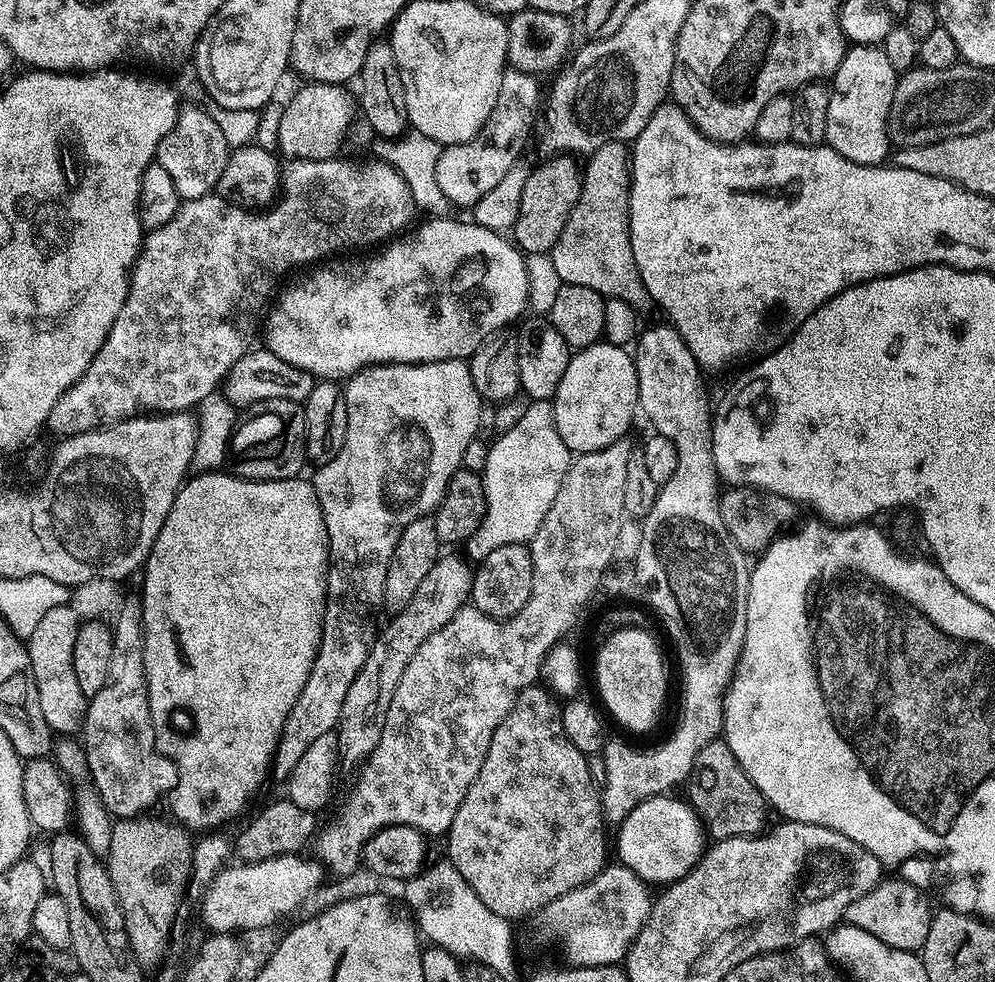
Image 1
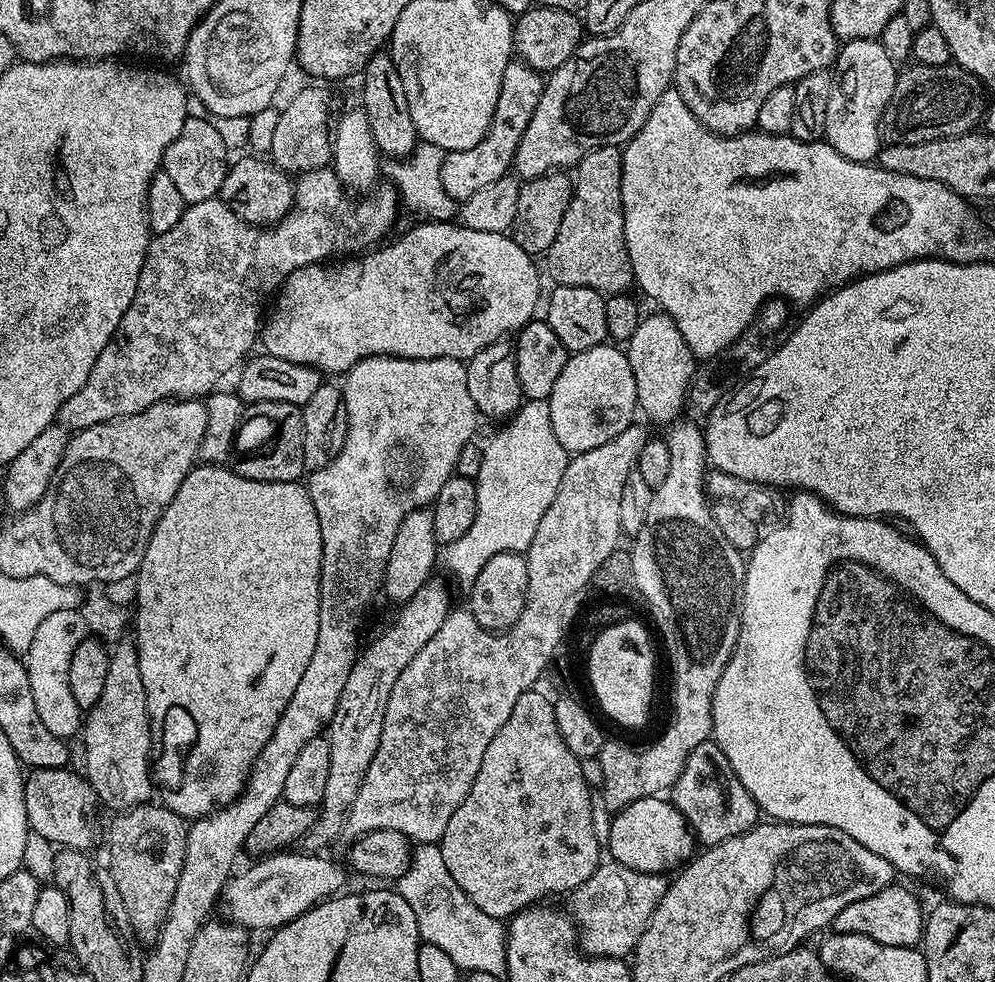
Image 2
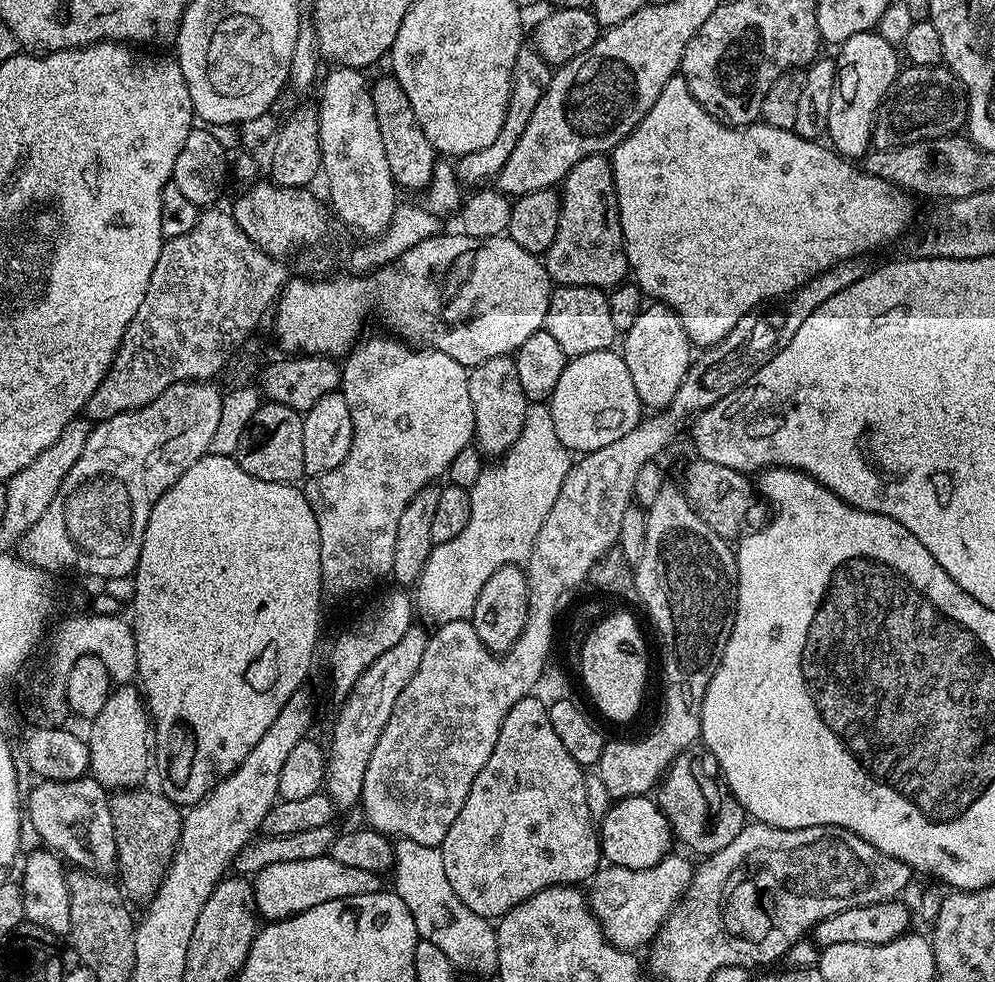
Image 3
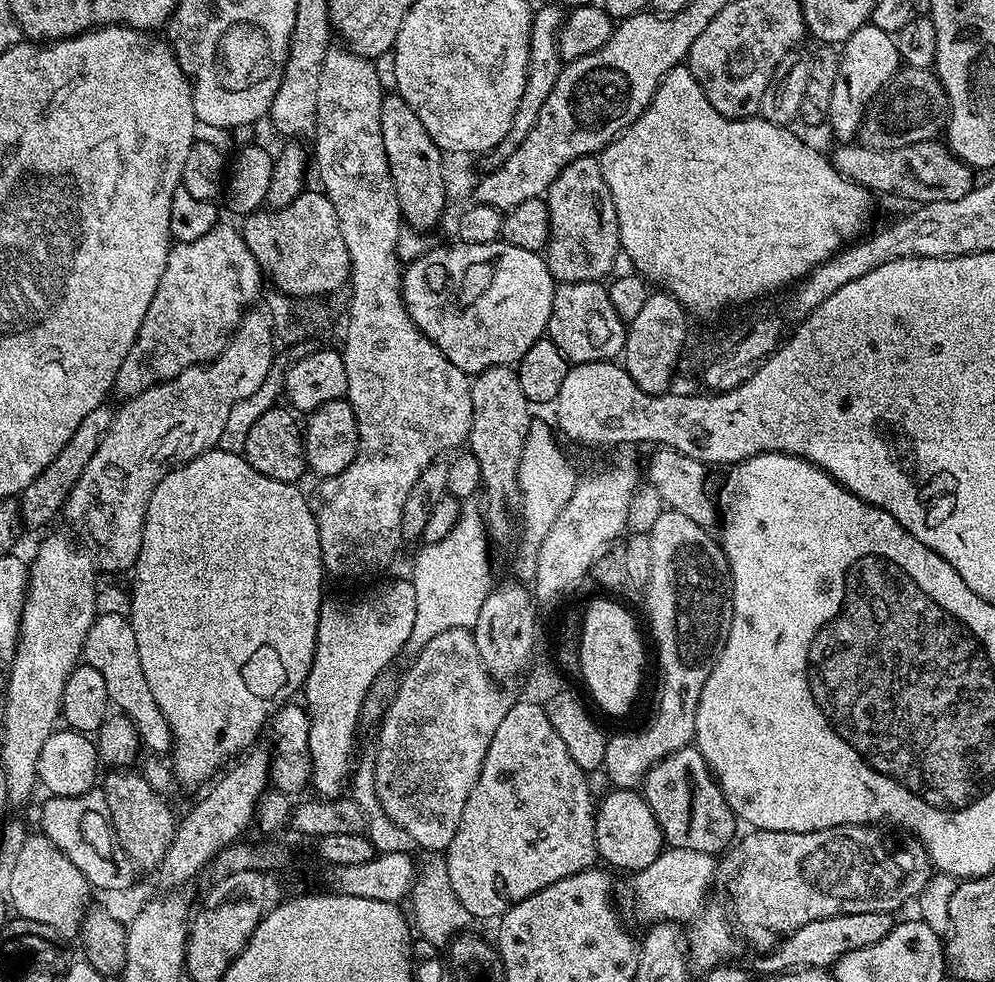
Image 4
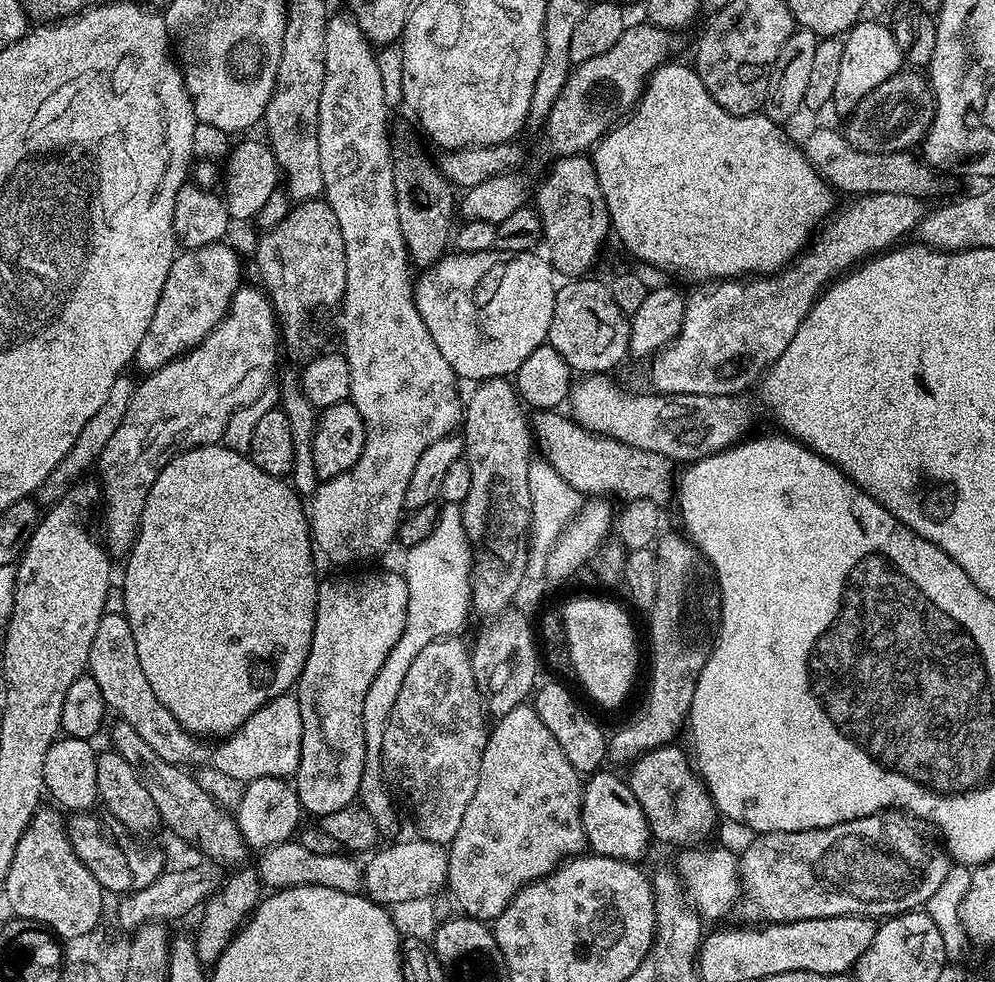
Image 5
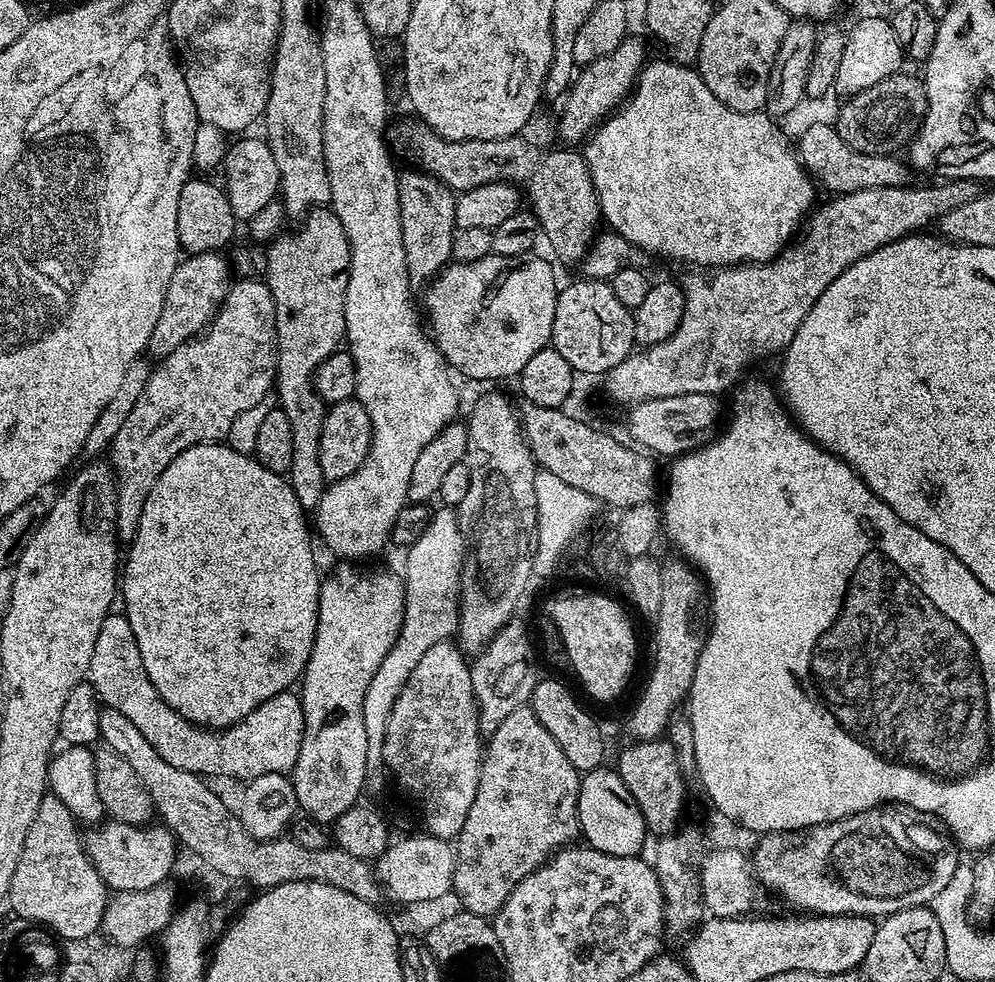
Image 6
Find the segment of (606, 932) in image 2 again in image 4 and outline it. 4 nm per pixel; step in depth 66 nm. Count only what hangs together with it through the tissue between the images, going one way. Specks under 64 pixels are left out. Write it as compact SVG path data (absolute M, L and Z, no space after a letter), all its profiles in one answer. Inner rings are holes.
M665 847L642 870L631 877L628 888L632 891L632 908L644 926L661 922L688 922L703 909L706 897L716 879L716 856L702 854L698 850L682 850Z

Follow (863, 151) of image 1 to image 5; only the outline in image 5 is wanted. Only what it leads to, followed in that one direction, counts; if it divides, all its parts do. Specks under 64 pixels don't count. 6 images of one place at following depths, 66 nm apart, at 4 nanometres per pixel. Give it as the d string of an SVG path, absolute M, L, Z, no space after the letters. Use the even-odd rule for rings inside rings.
M861 19L848 29L843 37L843 42L842 67L838 74L838 83L834 86L831 107L844 112L843 114L851 114L858 106L858 102L862 102L862 98L866 98L866 94L870 94L870 90L882 86L882 82L886 82L886 78L901 71L905 59L898 50L898 42L888 24Z

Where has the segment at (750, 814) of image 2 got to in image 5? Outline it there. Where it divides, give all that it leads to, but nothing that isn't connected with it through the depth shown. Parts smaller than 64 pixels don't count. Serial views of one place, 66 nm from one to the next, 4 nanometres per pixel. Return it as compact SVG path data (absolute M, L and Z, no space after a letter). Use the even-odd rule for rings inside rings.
M675 743L666 744L640 756L631 765L632 773L626 776L626 782L634 798L638 798L638 806L642 806L646 814L648 831L653 841L684 844L680 846L700 846L711 841L708 839L716 828L716 804L708 793L708 785L696 771L689 753L676 747Z

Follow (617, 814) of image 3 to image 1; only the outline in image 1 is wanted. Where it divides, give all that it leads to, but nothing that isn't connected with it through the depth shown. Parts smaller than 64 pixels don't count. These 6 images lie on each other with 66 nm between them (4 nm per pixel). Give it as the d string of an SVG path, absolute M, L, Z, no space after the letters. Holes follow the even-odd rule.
M672 794L651 796L646 802L634 806L634 810L630 810L627 818L618 825L617 832L620 833L616 840L614 836L614 852L620 855L617 856L619 863L626 865L637 878L652 886L667 886L675 880L681 880L706 851L706 828L700 823L700 815L693 810L687 799L675 800Z

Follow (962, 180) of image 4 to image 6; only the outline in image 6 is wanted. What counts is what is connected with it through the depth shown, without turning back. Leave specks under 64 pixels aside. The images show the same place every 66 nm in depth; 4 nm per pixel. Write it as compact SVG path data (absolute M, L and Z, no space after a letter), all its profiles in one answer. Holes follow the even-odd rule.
M812 124L800 136L800 148L798 144L798 155L800 163L804 165L808 175L821 189L829 188L829 193L843 194L845 192L857 192L858 190L878 190L878 186L902 186L909 187L913 183L912 176L914 172L907 163L904 164L899 159L899 155L883 156L882 154L862 154L855 152L842 138L837 134L835 127L828 124Z

